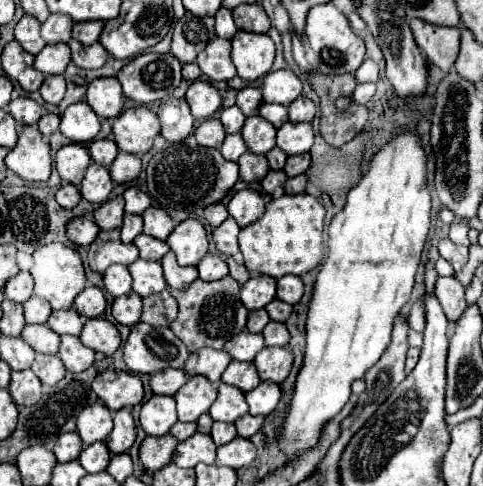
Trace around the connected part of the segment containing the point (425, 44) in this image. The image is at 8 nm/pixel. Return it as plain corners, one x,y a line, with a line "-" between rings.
418,18
410,22
410,28
428,62
438,66
442,72
450,72
460,52
460,30
434,26

